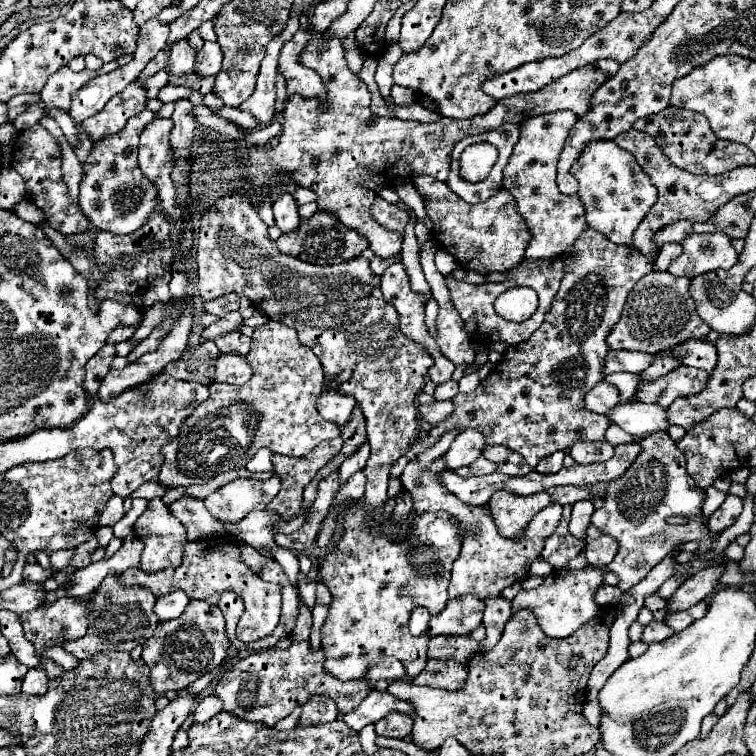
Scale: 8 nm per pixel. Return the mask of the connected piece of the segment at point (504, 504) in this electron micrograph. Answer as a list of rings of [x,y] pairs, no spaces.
[[[495,492],[489,500],[495,524],[501,536],[515,538],[521,536],[531,518],[551,502],[547,492],[537,492],[531,496],[515,496],[513,492]]]

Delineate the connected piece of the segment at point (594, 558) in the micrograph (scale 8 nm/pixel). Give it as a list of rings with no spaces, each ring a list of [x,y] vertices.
[[[593,524],[589,526],[587,530],[587,538],[585,538],[585,556],[589,560],[591,566],[597,566],[597,568],[603,568],[607,564],[613,562],[617,550],[619,550],[619,544],[615,538],[599,532]]]

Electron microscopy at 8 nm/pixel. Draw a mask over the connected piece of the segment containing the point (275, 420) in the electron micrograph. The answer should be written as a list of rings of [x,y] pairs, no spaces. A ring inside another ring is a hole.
[[[269,320],[263,326],[255,328],[247,360],[253,368],[251,380],[243,386],[227,386],[213,382],[209,386],[211,396],[207,398],[207,402],[199,404],[193,416],[187,418],[187,424],[179,428],[179,436],[171,440],[171,444],[163,446],[165,464],[161,468],[159,482],[167,488],[187,488],[191,484],[205,484],[221,472],[243,468],[259,448],[269,448],[271,452],[283,456],[305,456],[319,442],[333,440],[339,436],[339,426],[323,420],[315,408],[315,402],[325,386],[319,358],[311,352],[311,348],[303,348],[303,344],[299,344],[297,332],[293,328],[275,320]]]

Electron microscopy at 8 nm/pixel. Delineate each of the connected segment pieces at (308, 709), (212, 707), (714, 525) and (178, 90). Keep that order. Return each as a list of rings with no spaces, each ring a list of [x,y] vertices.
[[[313,696],[307,704],[301,706],[299,726],[315,726],[315,724],[333,722],[337,718],[337,714],[339,714],[339,710],[331,698]]]
[[[205,696],[203,700],[197,702],[195,712],[193,712],[193,722],[207,722],[211,716],[221,712],[221,700],[217,696]]]
[[[729,494],[729,496],[725,498],[725,502],[721,504],[721,508],[709,518],[707,526],[711,528],[713,534],[719,534],[719,532],[723,532],[725,528],[729,528],[729,526],[735,524],[735,520],[739,518],[741,510],[743,510],[743,500],[741,500],[739,496],[731,496],[731,494]]]
[[[167,84],[165,88],[161,88],[159,96],[157,96],[163,104],[167,102],[175,102],[175,100],[181,100],[181,98],[187,98],[187,100],[193,100],[193,104],[201,104],[203,102],[203,96],[193,90],[193,88],[185,88],[185,86],[171,86]]]

